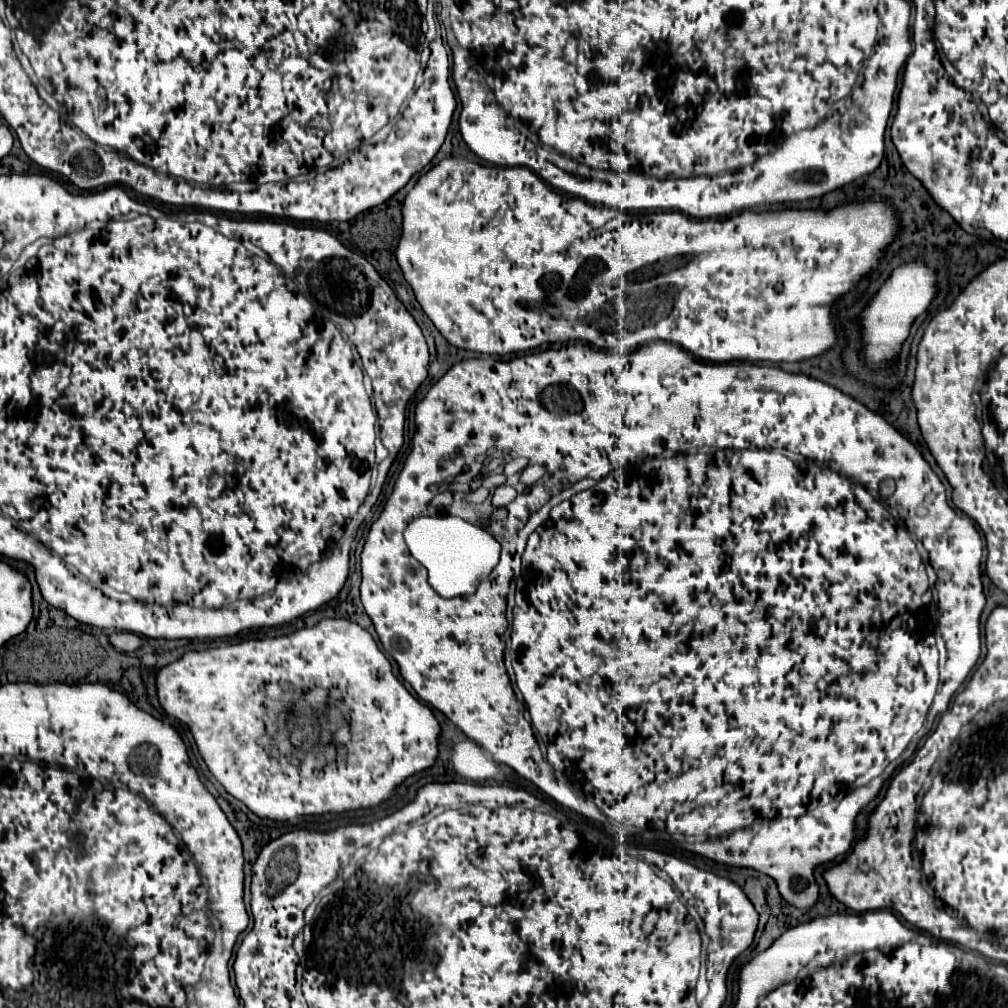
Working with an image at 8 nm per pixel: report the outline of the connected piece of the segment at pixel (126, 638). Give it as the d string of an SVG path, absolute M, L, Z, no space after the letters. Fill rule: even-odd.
M117 633L111 637L113 647L117 647L119 651L137 651L143 645L143 639L137 637L135 633Z

